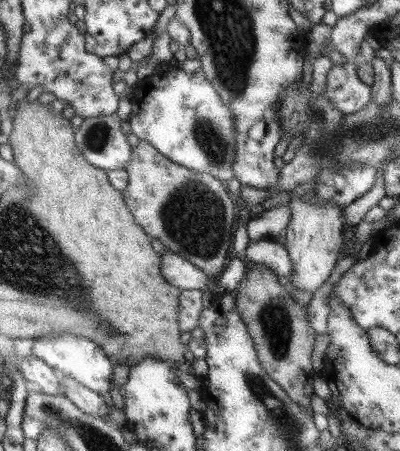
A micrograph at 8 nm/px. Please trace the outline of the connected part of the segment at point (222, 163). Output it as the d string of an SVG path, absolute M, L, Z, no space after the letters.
M198 58L187 59L181 63L175 59L162 62L157 76L150 76L137 84L137 92L132 101L134 109L128 122L131 133L134 133L139 140L147 141L175 164L195 172L211 174L224 184L235 176L233 171L233 164L236 161L234 118L221 102L212 84L206 79L202 63Z

